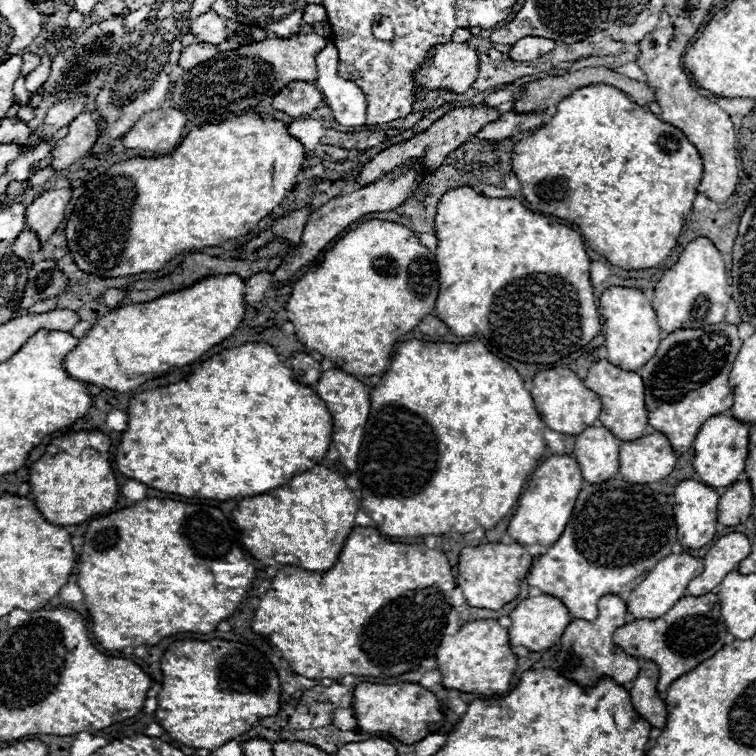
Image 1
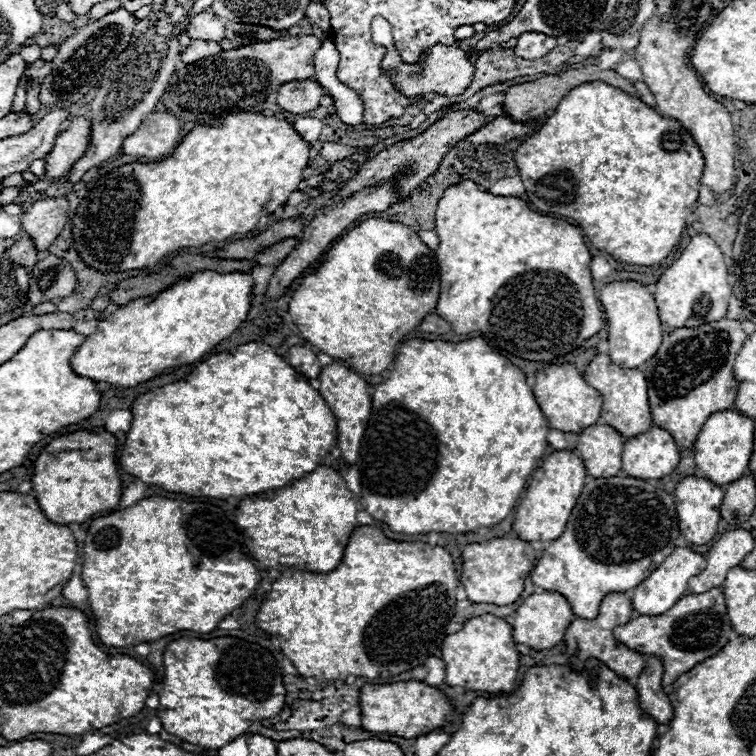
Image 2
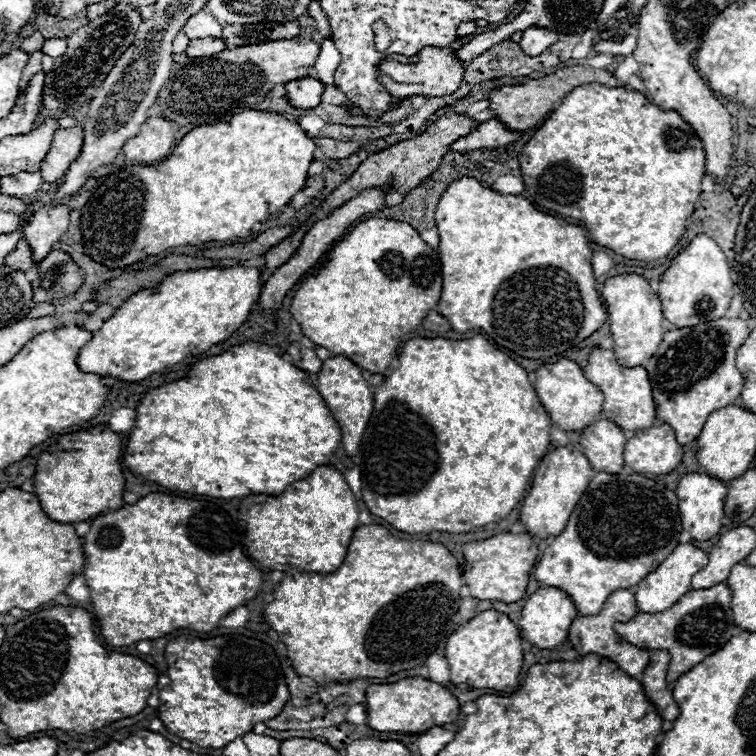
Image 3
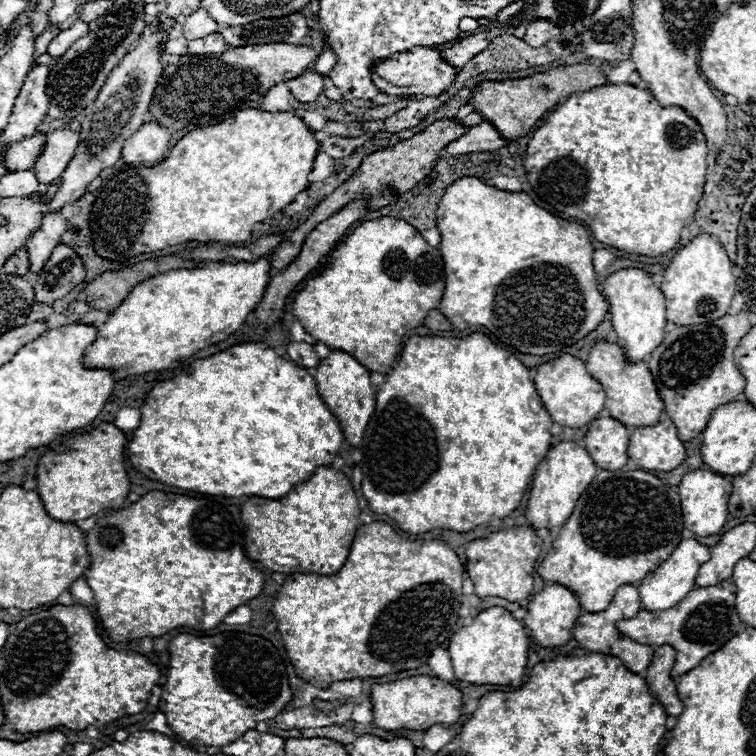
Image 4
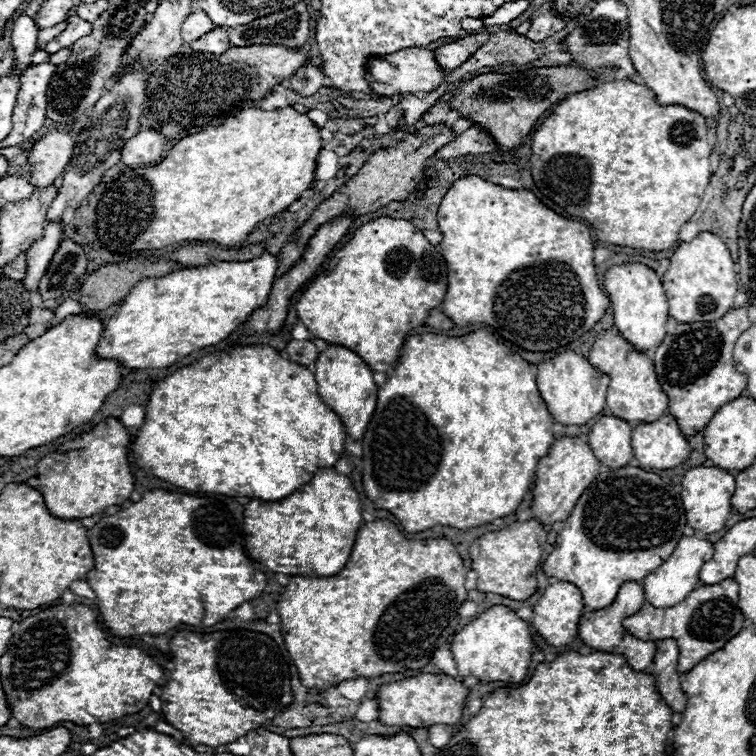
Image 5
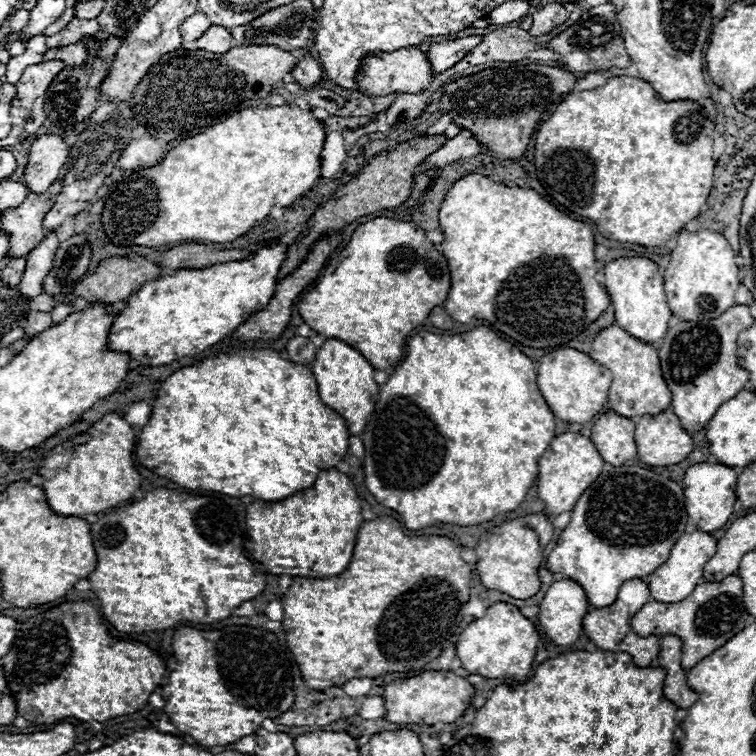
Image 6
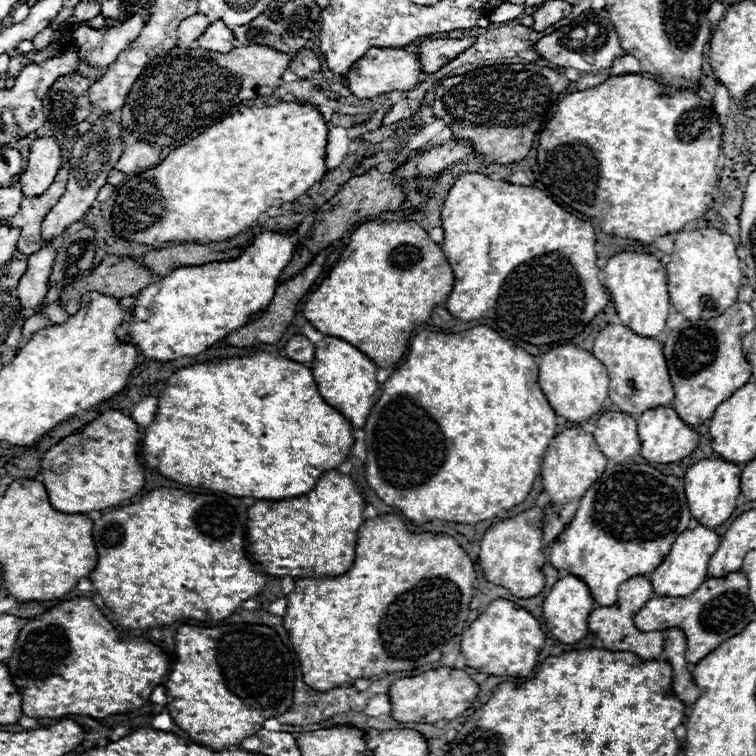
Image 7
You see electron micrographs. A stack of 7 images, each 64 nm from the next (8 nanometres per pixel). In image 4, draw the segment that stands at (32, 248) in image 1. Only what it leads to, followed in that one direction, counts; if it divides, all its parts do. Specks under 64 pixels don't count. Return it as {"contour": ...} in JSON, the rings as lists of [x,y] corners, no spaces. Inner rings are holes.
{"contour":[[[20,248],[18,252],[14,252],[14,254],[6,260],[6,264],[4,264],[2,270],[4,270],[4,272],[14,272],[14,274],[18,274],[18,276],[24,276],[24,274],[30,270],[28,250],[26,250],[26,248]]]}

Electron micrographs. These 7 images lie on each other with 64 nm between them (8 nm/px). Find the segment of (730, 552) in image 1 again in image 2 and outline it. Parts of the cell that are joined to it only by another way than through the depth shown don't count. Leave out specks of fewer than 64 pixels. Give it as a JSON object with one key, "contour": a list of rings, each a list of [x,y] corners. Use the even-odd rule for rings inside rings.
{"contour":[[[732,530],[718,538],[718,542],[706,552],[706,568],[690,578],[688,592],[702,594],[720,586],[734,566],[738,566],[754,548],[754,536],[748,530]]]}

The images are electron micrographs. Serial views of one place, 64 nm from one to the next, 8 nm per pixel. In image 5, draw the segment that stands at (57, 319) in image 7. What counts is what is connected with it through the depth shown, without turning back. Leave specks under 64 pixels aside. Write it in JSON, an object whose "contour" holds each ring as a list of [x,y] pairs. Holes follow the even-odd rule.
{"contour":[[[68,298],[68,300],[64,300],[58,308],[56,308],[56,316],[58,318],[66,318],[66,316],[70,316],[70,314],[80,314],[80,312],[84,312],[84,306],[78,302],[78,300],[72,300],[72,298]]]}

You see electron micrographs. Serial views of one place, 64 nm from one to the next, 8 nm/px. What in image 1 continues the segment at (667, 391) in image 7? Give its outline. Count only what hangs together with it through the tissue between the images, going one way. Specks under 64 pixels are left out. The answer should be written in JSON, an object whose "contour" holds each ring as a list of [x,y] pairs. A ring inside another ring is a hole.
{"contour":[[[598,360],[590,370],[584,380],[584,384],[598,394],[602,402],[602,412],[600,412],[600,422],[604,428],[608,428],[618,440],[630,442],[638,440],[644,434],[648,434],[648,420],[646,420],[646,406],[644,406],[644,384],[642,378],[636,372],[624,372],[616,366],[612,366],[606,360]]]}

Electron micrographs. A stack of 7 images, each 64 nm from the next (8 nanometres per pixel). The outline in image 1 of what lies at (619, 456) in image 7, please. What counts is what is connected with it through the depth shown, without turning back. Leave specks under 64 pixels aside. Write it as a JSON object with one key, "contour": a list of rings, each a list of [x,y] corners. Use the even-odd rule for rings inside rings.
{"contour":[[[590,426],[576,436],[572,454],[580,464],[584,482],[598,484],[618,474],[620,440],[602,426]]]}

